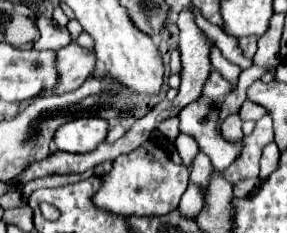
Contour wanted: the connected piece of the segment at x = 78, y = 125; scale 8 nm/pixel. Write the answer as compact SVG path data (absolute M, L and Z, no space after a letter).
M78 118L60 126L54 134L54 144L64 152L90 152L106 138L108 122L102 118Z

